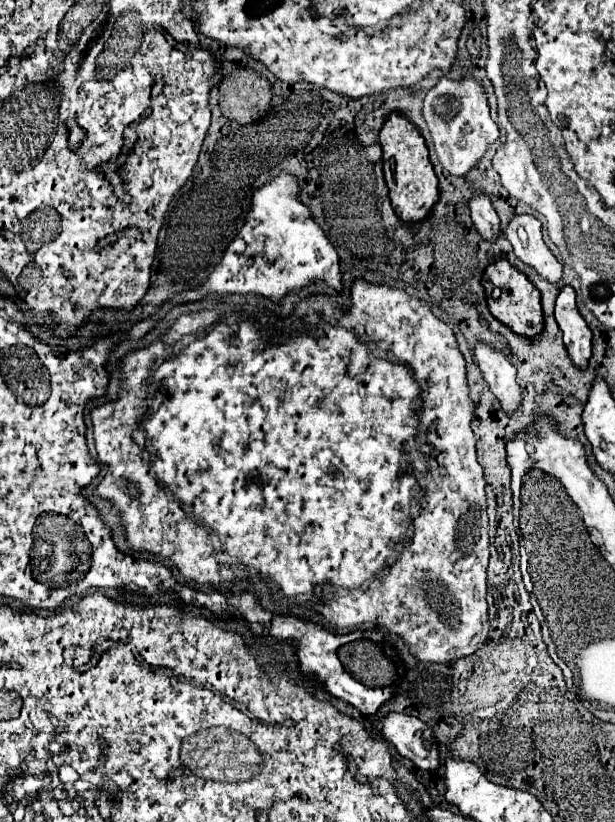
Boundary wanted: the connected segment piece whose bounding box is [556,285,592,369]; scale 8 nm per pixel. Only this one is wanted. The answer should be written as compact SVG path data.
M564 285L556 299L556 321L564 333L564 345L578 367L586 367L592 353L592 333L576 307L576 293Z

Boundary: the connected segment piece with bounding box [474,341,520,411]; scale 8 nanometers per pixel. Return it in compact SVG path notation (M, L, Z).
M476 341L474 361L480 367L492 393L500 399L502 407L506 411L514 411L520 405L520 387L516 383L514 365L510 365L504 353L492 345L486 345L484 341Z

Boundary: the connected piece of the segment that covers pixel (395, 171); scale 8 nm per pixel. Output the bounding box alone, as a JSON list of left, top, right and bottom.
[380,111,438,221]

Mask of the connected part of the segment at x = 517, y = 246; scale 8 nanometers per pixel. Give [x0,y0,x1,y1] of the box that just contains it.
[504,213,562,283]

